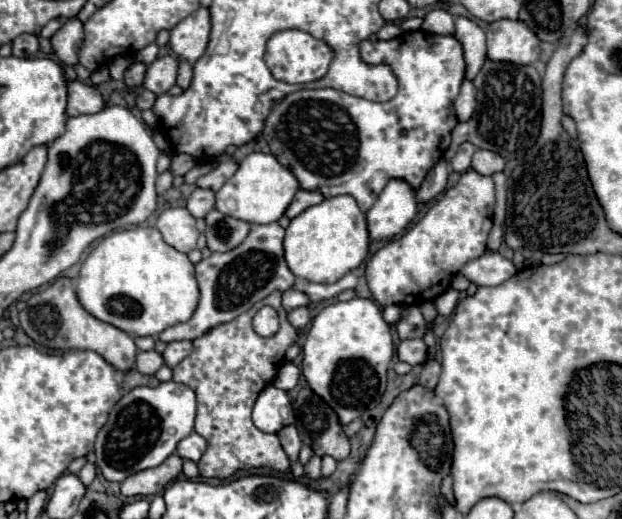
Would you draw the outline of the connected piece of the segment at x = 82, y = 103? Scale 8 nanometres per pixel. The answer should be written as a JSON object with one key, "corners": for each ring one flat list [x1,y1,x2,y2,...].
{"corners":[[73,80,69,84,69,116,81,116,81,114,97,114,105,108,105,100,101,92,93,86,87,86,79,80]]}

